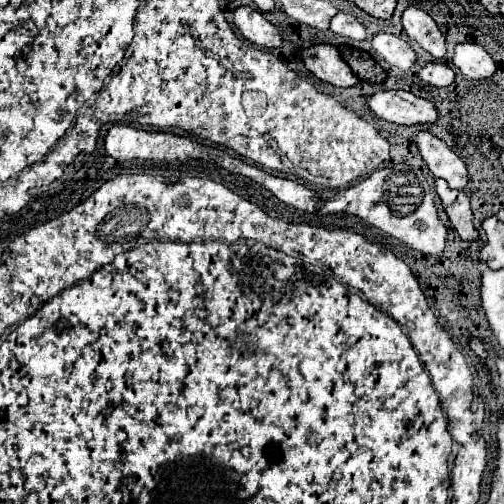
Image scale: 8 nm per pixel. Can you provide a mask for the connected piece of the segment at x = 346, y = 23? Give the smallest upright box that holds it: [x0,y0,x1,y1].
[331,13,367,41]

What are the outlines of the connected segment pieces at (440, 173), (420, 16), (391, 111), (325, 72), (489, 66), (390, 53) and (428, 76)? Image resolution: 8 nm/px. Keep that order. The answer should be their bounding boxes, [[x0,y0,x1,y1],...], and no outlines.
[[417,131,467,189],[403,5,447,59],[367,91,439,125],[299,45,359,87],[453,43,497,81],[373,33,417,71],[419,63,455,87]]

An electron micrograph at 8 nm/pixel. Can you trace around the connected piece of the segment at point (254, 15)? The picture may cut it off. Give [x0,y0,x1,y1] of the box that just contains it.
[235,7,283,49]

